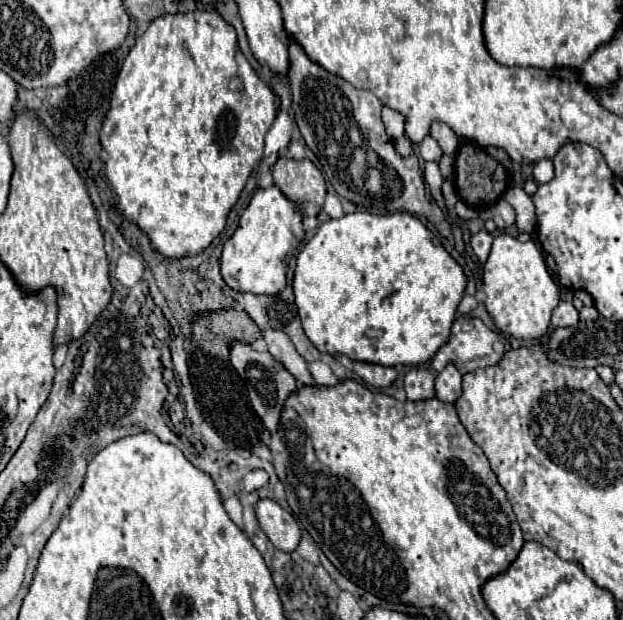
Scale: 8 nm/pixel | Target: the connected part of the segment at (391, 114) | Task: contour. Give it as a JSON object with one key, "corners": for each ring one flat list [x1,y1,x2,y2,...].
{"corners":[[383,106,383,124,387,128,387,134,397,140,403,136,403,116,387,106]]}

